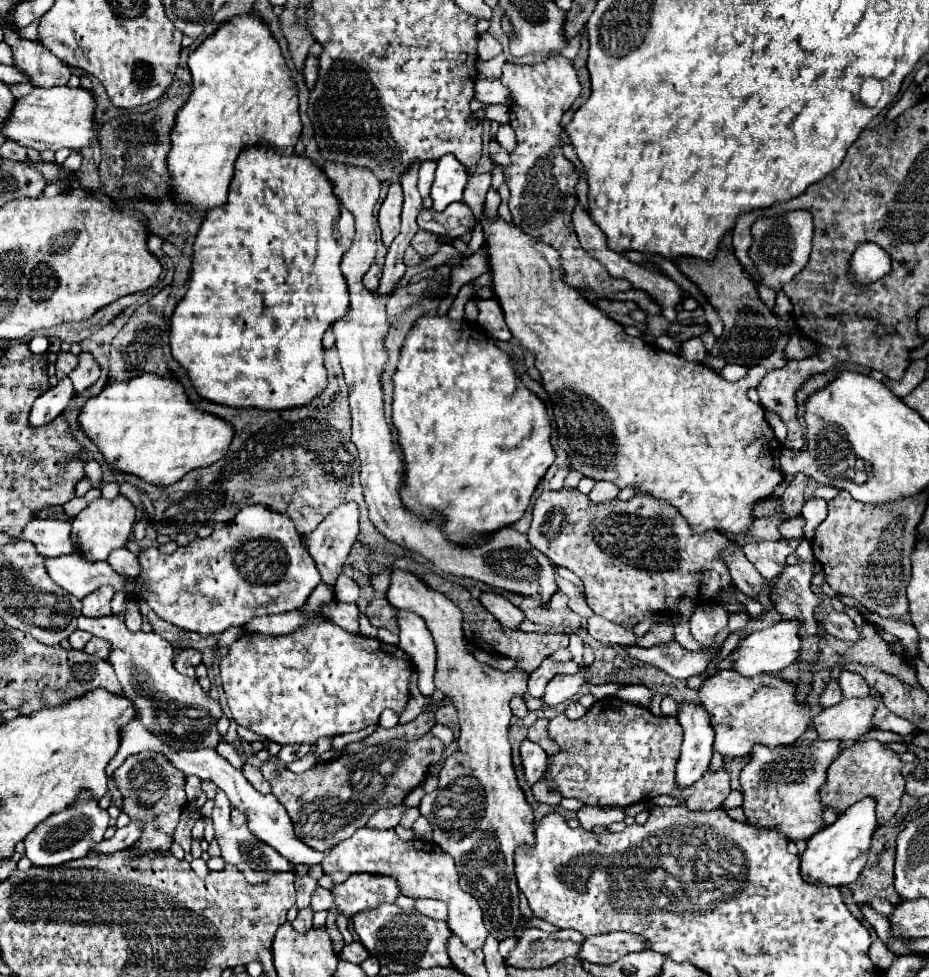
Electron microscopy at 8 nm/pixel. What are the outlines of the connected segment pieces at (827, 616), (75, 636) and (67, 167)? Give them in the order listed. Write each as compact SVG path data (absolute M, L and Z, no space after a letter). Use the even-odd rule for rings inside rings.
M817 608L817 610L815 610L815 616L817 616L821 628L823 628L827 634L839 638L839 640L857 642L857 640L861 638L861 634L859 634L859 630L855 628L853 620L851 620L847 614L843 614L843 612Z
M75 630L71 636L69 636L69 642L71 642L71 648L75 648L75 650L81 650L85 644L87 644L87 640L91 638L91 634L89 632L83 632L83 630Z
M73 152L63 164L61 164L61 170L65 172L65 174L73 174L73 172L77 172L79 170L79 166L81 166L81 156L77 154L77 152Z

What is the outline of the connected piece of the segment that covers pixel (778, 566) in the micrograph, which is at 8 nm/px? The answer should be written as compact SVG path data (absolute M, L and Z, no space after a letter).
M799 538L777 540L777 542L749 542L743 546L743 554L757 568L761 576L773 580L785 568L785 558L793 554L797 546L799 546Z

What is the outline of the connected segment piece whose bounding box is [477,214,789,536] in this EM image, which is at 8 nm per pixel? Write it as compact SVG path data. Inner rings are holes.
M481 214L477 222L485 234L483 246L487 248L493 296L503 308L511 334L535 354L535 368L553 404L559 448L567 452L571 468L595 482L613 482L619 490L633 486L637 494L649 494L677 508L699 534L705 530L719 530L731 536L747 534L753 526L753 506L769 498L783 480L779 464L783 446L767 424L761 404L747 398L747 390L757 388L767 372L787 366L785 352L775 350L739 382L725 382L701 362L687 362L683 356L629 336L621 324L599 312L579 290L563 282L565 270L553 246L535 240L501 216L491 220Z

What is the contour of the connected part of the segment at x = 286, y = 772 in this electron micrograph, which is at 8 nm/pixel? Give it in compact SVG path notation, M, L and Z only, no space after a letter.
M427 732L417 742L403 742L397 738L367 746L359 754L339 754L301 774L293 774L287 766L279 766L277 760L263 762L259 770L271 784L271 792L291 816L297 838L325 852L349 838L353 830L363 828L377 810L393 808L403 802L405 796L425 780L429 766L443 756L443 748L443 742Z

